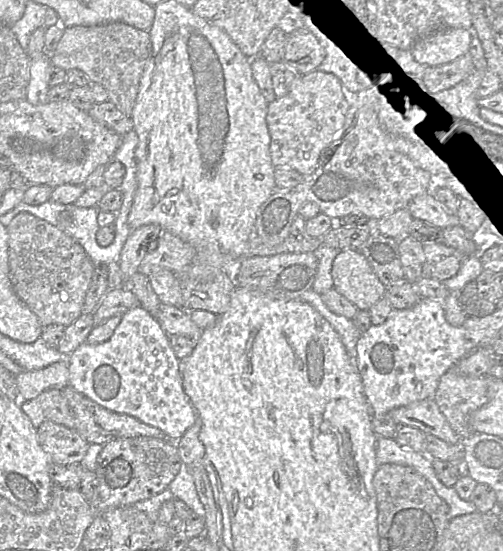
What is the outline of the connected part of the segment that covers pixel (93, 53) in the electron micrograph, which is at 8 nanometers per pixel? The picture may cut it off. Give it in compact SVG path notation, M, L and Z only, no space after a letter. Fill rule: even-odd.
M113 22L92 27L66 28L51 58L51 64L69 71L83 71L92 84L102 85L109 101L124 115L131 117L136 104L142 74L152 55L149 33L123 22Z

